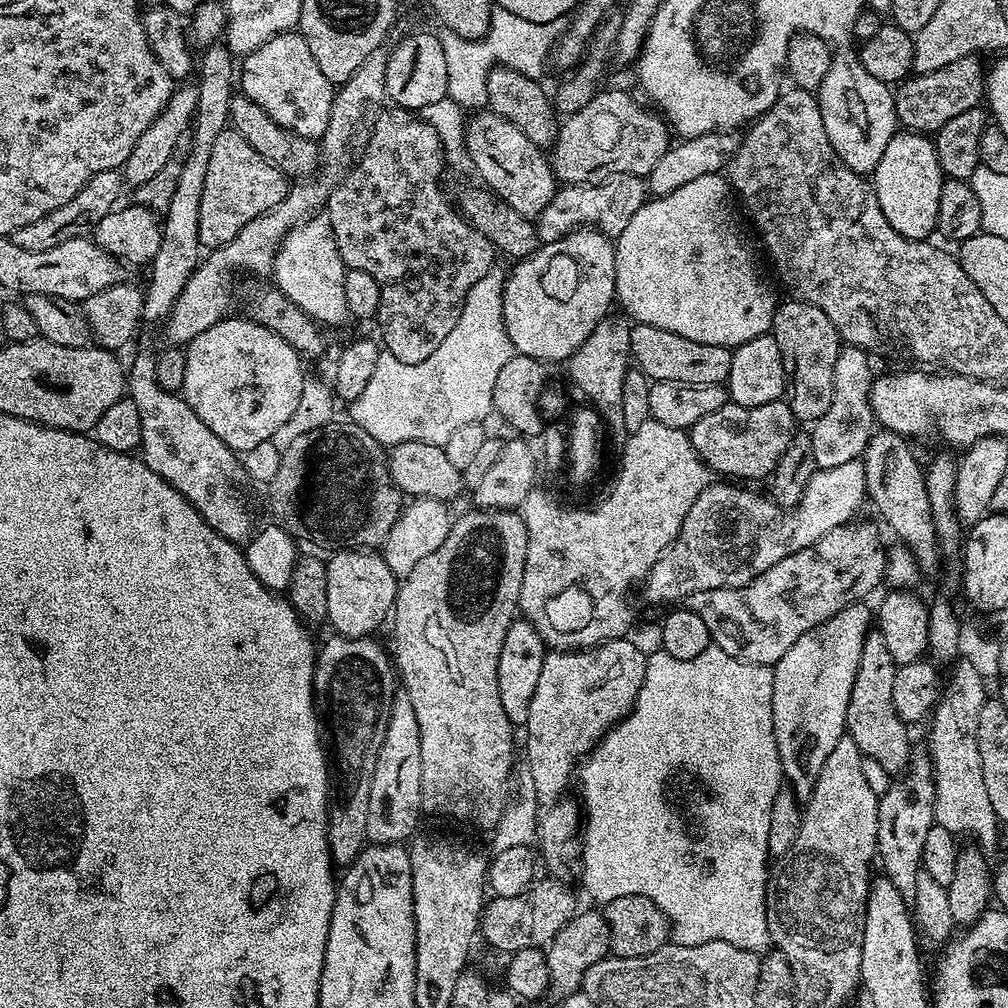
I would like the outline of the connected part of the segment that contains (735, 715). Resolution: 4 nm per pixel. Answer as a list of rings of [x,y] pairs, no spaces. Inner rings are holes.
[[[709,646],[702,654],[698,654],[698,658],[690,660],[675,660],[670,654],[666,654],[662,650],[656,650],[648,656],[648,665],[646,666],[646,674],[644,675],[644,685],[638,698],[636,705],[632,709],[630,715],[621,720],[616,725],[616,736],[612,736],[612,740],[608,740],[608,744],[604,744],[604,749],[600,751],[600,756],[596,756],[596,760],[592,760],[592,767],[587,772],[587,790],[588,805],[592,812],[592,826],[588,833],[587,848],[587,873],[582,877],[584,888],[599,902],[607,902],[618,898],[619,896],[641,896],[649,901],[652,908],[659,915],[663,916],[665,921],[670,925],[670,940],[673,944],[681,944],[682,946],[698,946],[706,942],[726,942],[735,948],[741,948],[744,952],[763,953],[769,947],[768,923],[766,922],[766,914],[764,913],[764,898],[768,891],[768,882],[770,879],[770,853],[768,850],[768,839],[770,838],[770,806],[776,797],[776,791],[780,787],[780,779],[782,769],[780,767],[780,755],[778,754],[778,746],[774,738],[774,718],[772,717],[772,691],[774,690],[774,678],[772,677],[772,668],[767,663],[757,662],[755,664],[747,664],[738,658],[730,658],[730,654],[723,652],[721,648]]]

